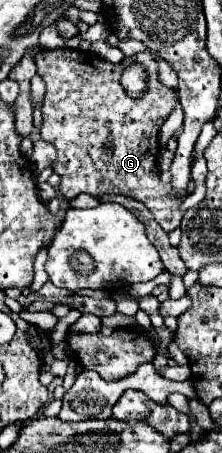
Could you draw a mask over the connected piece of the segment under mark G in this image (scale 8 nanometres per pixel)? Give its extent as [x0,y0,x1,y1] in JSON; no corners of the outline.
[34,48,182,230]

